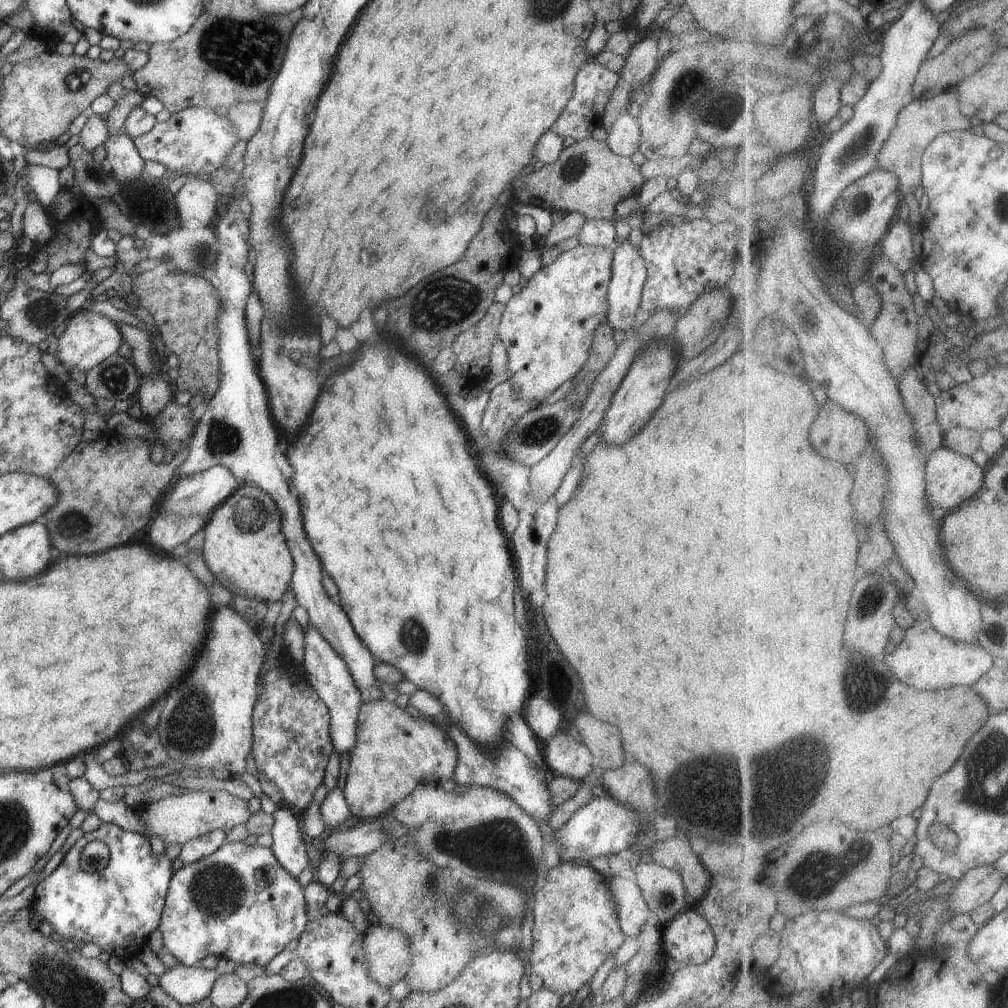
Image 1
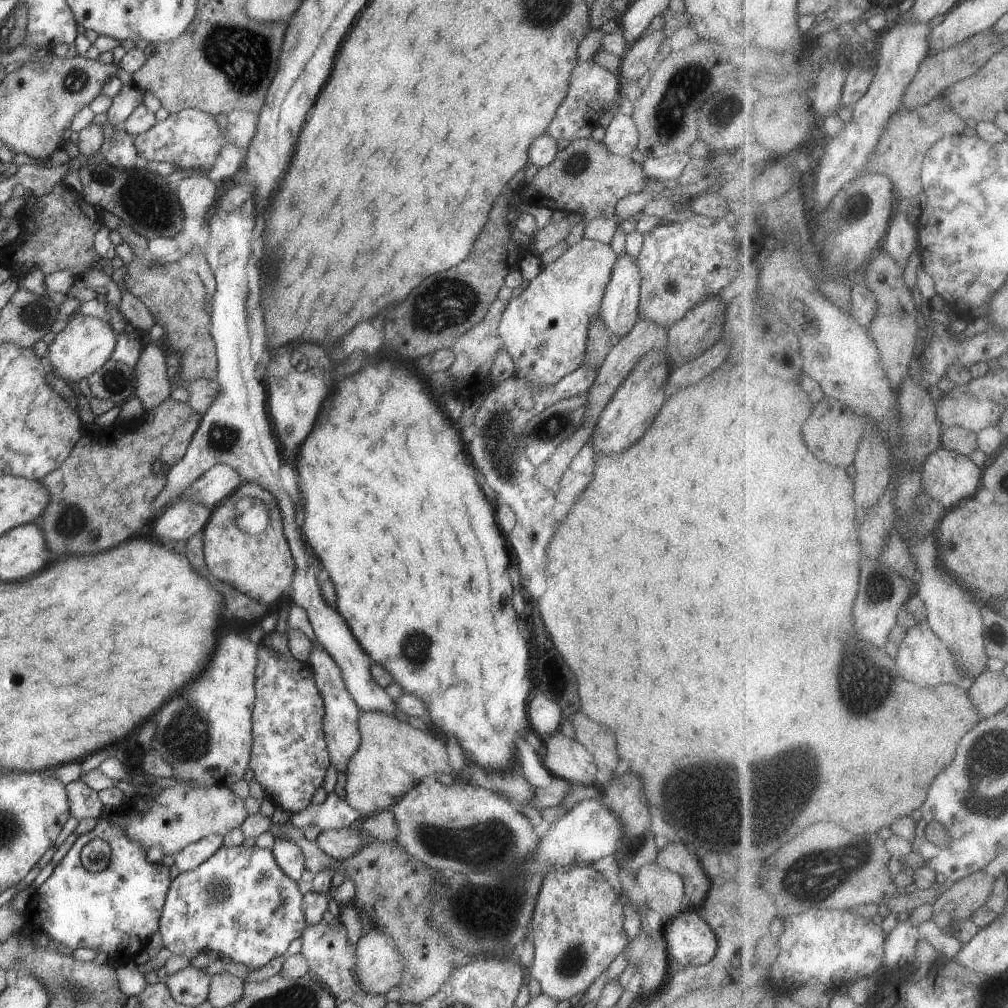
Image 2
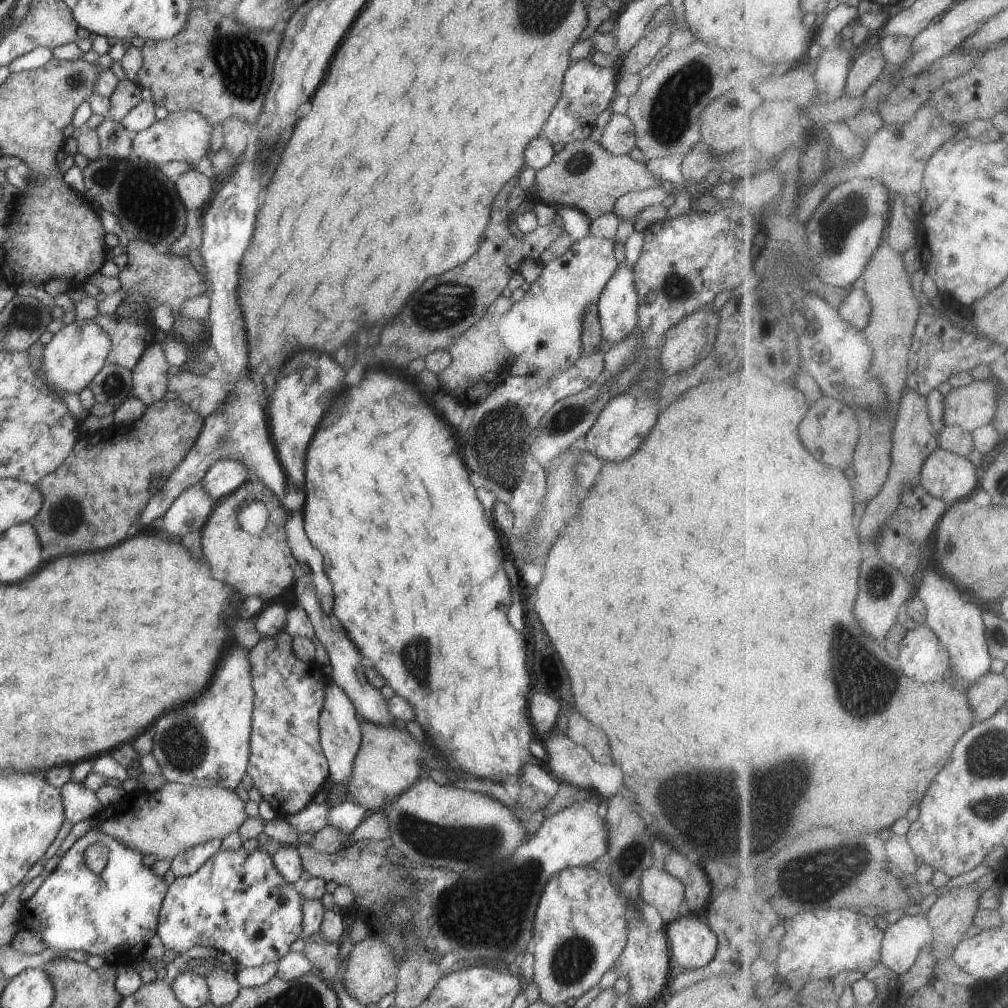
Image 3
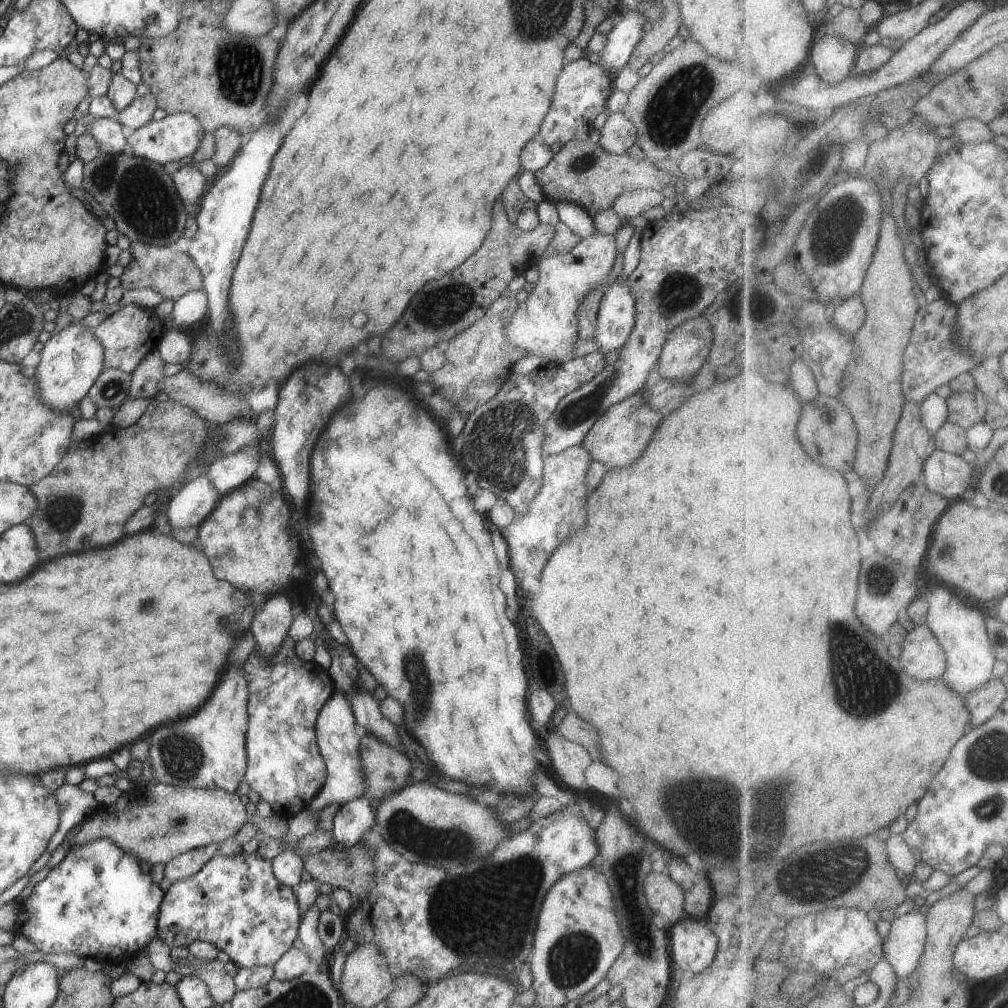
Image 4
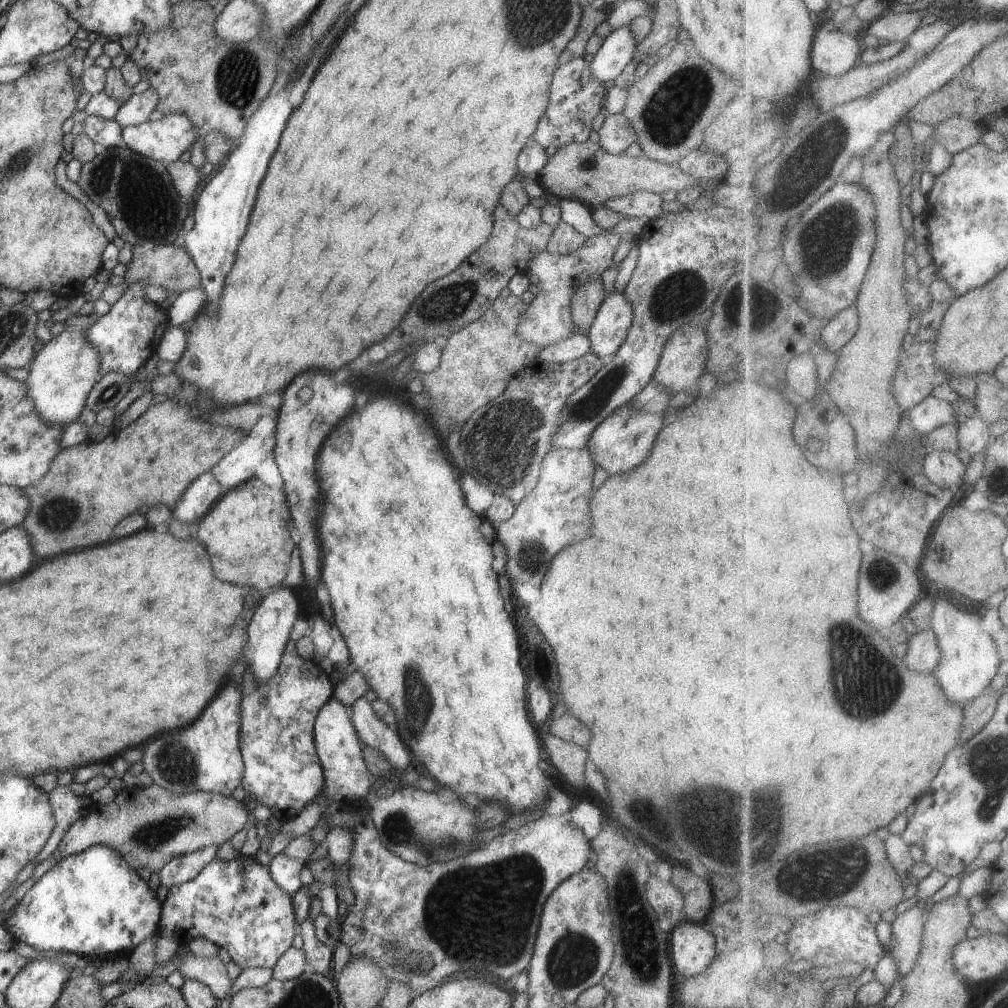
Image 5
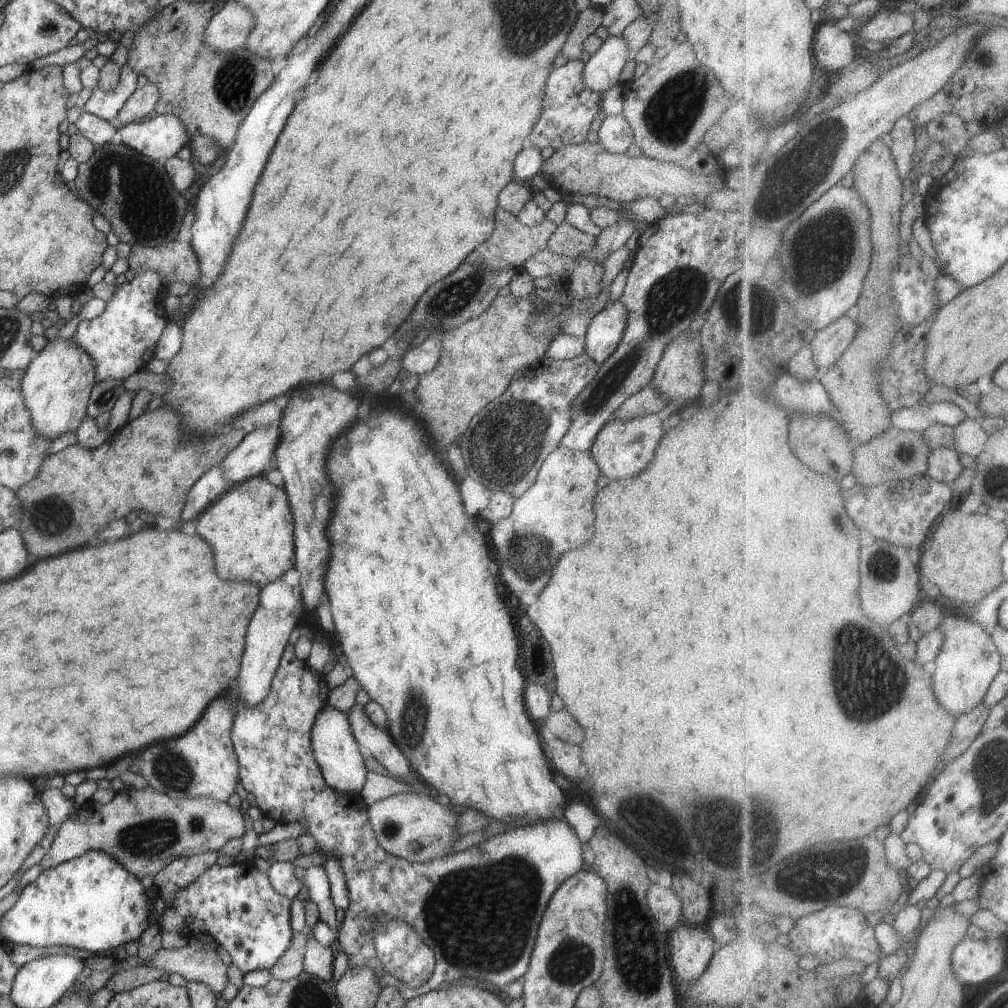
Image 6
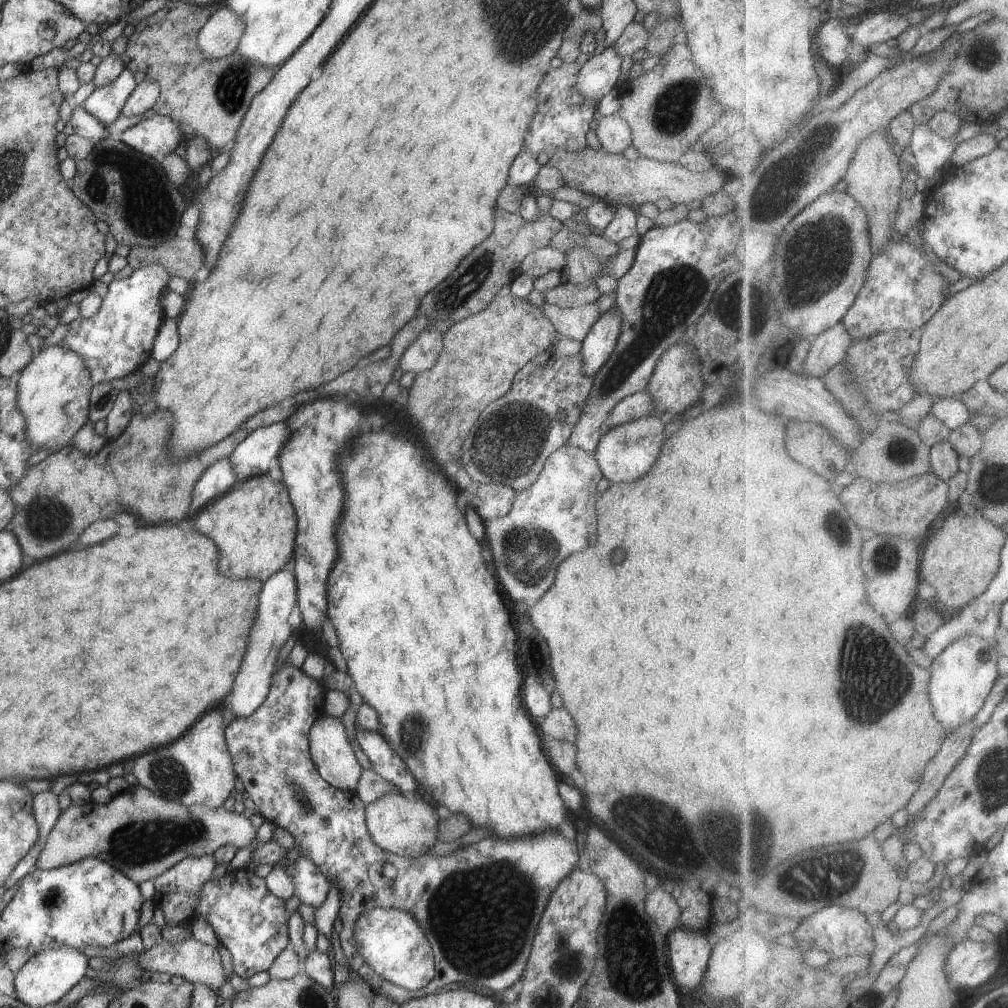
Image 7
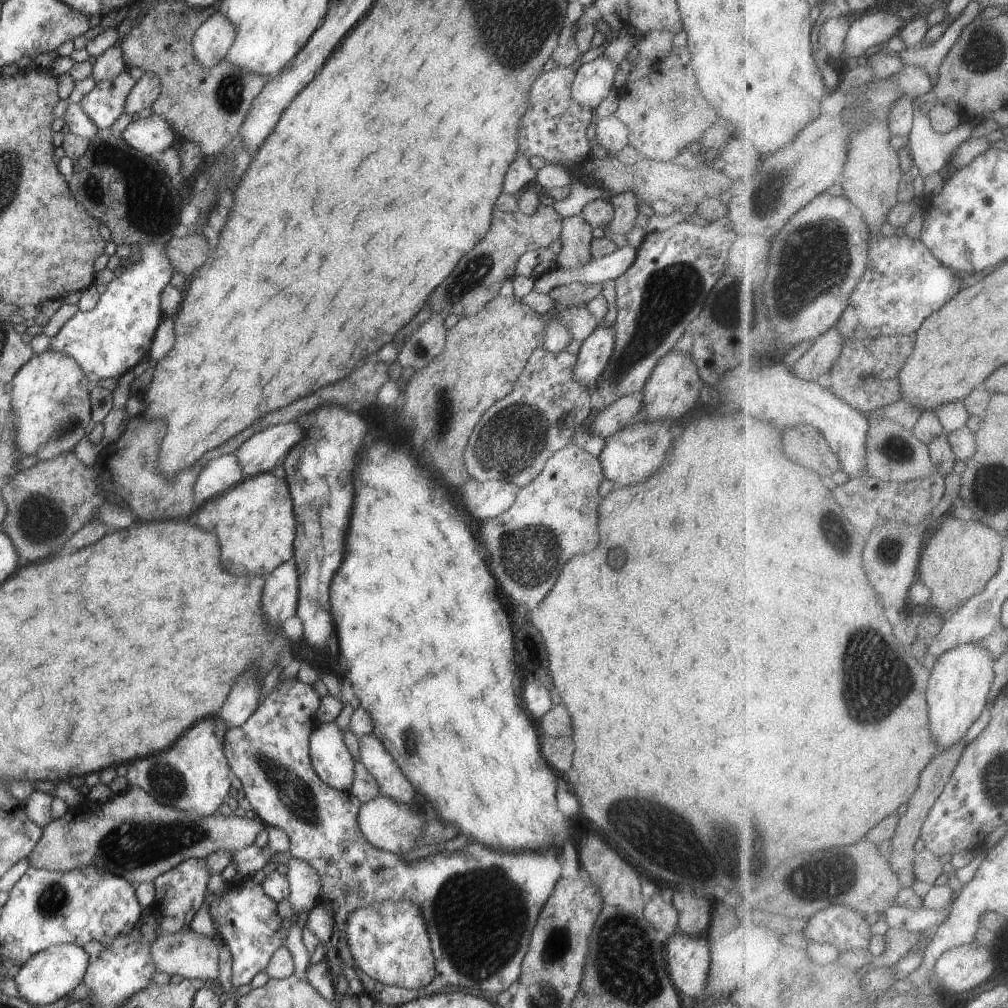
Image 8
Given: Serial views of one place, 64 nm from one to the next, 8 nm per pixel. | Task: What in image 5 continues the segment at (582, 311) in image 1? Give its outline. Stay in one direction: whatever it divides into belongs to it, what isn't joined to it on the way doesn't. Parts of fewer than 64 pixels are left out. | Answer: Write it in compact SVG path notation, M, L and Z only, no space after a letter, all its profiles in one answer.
M612 229L604 230L599 236L586 240L583 247L568 256L554 255L547 251L535 253L528 262L526 274L534 274L539 279L537 287L541 294L536 296L530 307L526 308L526 314L522 314L516 334L526 342L538 344L538 348L542 348L542 351L576 334L571 318L571 301L576 286L580 280L588 276L602 275L611 268L613 256L622 237L622 234L616 234Z

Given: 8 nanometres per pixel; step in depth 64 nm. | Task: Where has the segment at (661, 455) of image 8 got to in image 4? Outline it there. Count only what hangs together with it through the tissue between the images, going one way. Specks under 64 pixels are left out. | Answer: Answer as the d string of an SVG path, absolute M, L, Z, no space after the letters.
M642 393L628 396L628 399L610 406L602 418L598 418L590 432L586 434L583 448L588 450L592 460L606 466L607 469L622 468L634 464L638 458L642 458L646 446L650 444L654 432L658 430L665 412L653 410L644 402Z

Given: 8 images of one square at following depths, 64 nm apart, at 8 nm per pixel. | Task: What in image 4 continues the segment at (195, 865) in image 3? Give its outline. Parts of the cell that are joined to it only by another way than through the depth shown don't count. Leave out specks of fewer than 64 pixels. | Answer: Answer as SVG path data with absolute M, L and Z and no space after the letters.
M210 844L209 846L196 848L170 860L164 869L164 878L169 879L172 883L180 880L186 880L199 872L208 860L211 860L219 853L219 846Z

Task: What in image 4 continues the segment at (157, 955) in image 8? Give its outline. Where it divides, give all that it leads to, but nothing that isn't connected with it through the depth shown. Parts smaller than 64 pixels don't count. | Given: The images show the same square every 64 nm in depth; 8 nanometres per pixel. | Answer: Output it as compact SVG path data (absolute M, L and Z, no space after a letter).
M218 959L202 961L192 961L195 973L192 976L200 978L206 984L210 996L215 1005L221 1006L230 1003L237 989L234 984L234 978L226 972L224 964Z

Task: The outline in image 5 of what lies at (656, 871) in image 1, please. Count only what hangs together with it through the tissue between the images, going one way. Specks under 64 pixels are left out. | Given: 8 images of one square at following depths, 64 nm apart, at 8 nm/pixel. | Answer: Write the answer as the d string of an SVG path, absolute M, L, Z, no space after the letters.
M652 875L646 882L646 897L658 919L667 927L686 921L683 912L684 898L672 882L663 882L657 875Z

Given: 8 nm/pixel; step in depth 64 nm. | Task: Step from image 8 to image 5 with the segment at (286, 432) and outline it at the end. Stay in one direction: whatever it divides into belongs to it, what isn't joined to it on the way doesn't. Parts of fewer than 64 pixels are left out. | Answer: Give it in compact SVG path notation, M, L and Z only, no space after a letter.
M264 416L244 435L240 442L228 452L211 472L214 478L227 490L235 488L254 477L254 472L260 462L268 456L273 456L276 438L277 418Z

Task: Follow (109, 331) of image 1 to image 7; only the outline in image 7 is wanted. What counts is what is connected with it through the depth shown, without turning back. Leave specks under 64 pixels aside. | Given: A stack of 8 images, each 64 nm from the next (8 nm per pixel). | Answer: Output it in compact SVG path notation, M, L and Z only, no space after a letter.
M48 346L16 376L18 408L24 416L24 436L35 451L58 452L72 445L74 434L89 423L91 389L94 384L86 362L64 346Z

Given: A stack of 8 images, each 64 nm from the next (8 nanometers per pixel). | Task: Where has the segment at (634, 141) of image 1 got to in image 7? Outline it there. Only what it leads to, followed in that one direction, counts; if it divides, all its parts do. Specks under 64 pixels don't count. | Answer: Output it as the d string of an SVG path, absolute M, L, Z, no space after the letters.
M617 115L597 116L596 135L606 153L623 154L632 143L630 126Z

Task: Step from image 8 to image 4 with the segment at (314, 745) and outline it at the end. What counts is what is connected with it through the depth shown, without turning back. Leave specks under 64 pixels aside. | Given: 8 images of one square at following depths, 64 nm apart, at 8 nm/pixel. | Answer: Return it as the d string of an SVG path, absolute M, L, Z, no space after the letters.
M335 690L323 705L316 720L315 734L320 756L326 764L327 776L322 789L307 806L308 810L319 814L329 804L338 802L343 805L360 799L366 790L363 760L360 760L360 730L354 720L348 698L341 691Z

